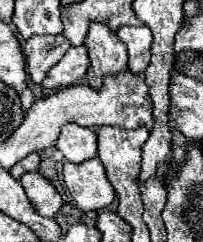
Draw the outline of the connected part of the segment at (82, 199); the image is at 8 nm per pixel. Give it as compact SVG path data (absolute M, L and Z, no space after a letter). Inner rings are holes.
M91 158L81 164L67 162L63 166L63 180L79 210L83 212L103 210L115 198L115 190L109 184L99 158Z

